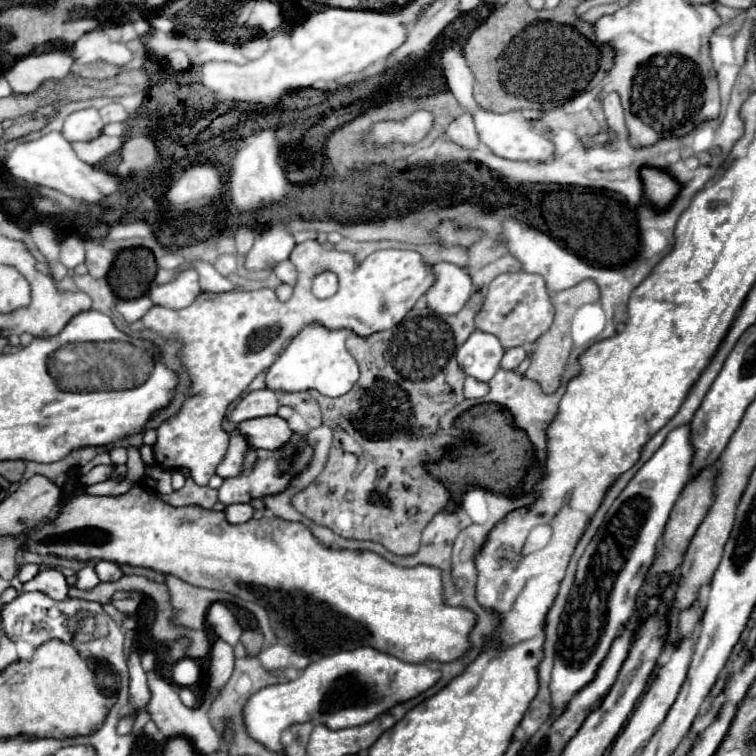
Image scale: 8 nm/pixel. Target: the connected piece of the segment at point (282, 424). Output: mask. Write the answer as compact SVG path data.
M277 415L247 419L239 423L239 431L253 449L279 449L293 435L287 421Z

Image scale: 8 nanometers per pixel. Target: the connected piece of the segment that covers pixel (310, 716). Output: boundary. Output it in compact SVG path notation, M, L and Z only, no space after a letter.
M355 647L351 651L323 655L319 661L309 663L295 681L257 691L243 709L245 727L249 735L269 747L269 751L283 753L281 733L295 723L317 721L333 731L369 723L395 705L419 697L439 679L439 669L425 667L423 663L405 663L373 647Z

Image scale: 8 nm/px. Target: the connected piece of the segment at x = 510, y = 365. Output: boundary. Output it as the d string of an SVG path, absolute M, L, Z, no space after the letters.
M513 347L513 349L507 349L503 359L501 359L501 367L503 369L517 369L519 363L527 357L525 349L523 347Z

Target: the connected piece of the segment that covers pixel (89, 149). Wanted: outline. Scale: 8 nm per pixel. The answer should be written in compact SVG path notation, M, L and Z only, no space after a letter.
M99 135L97 139L93 141L77 141L77 143L71 143L73 151L77 153L77 157L89 165L97 165L99 161L103 161L105 157L113 155L115 151L119 151L123 145L123 139L119 137L107 137L107 135Z

